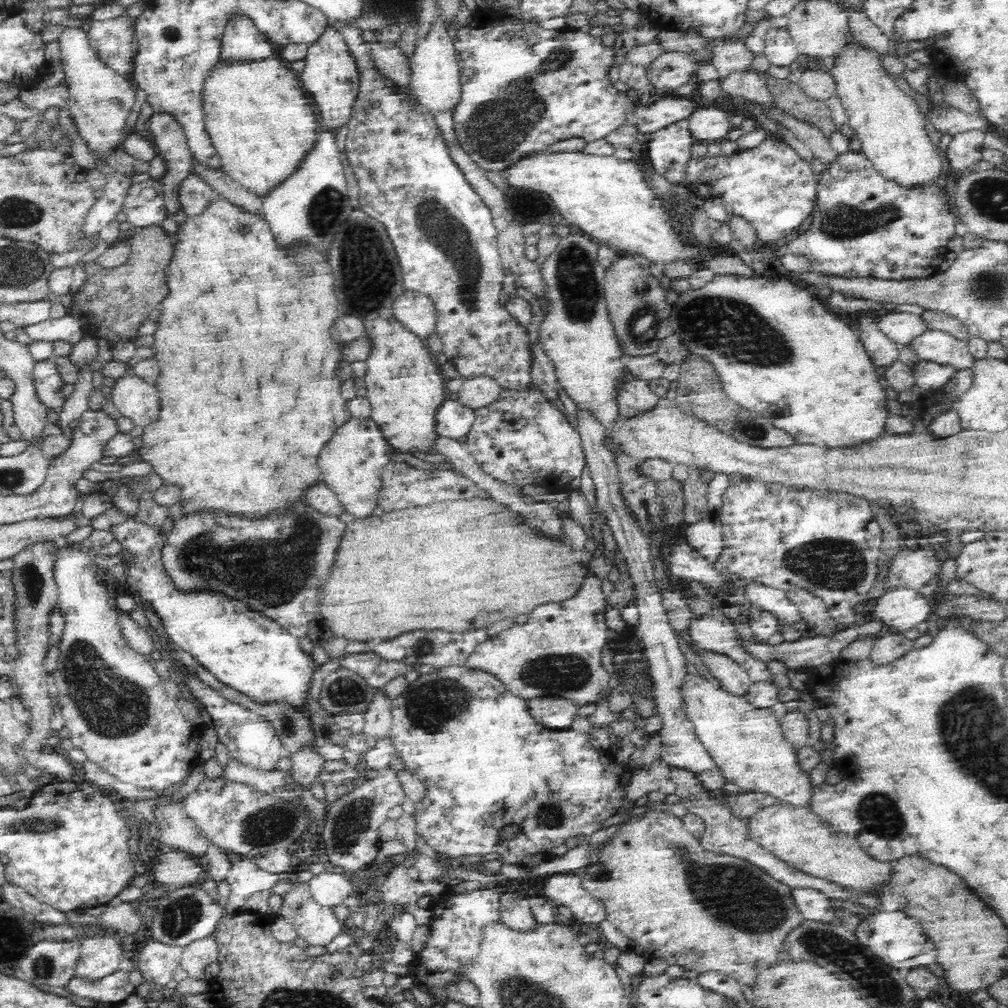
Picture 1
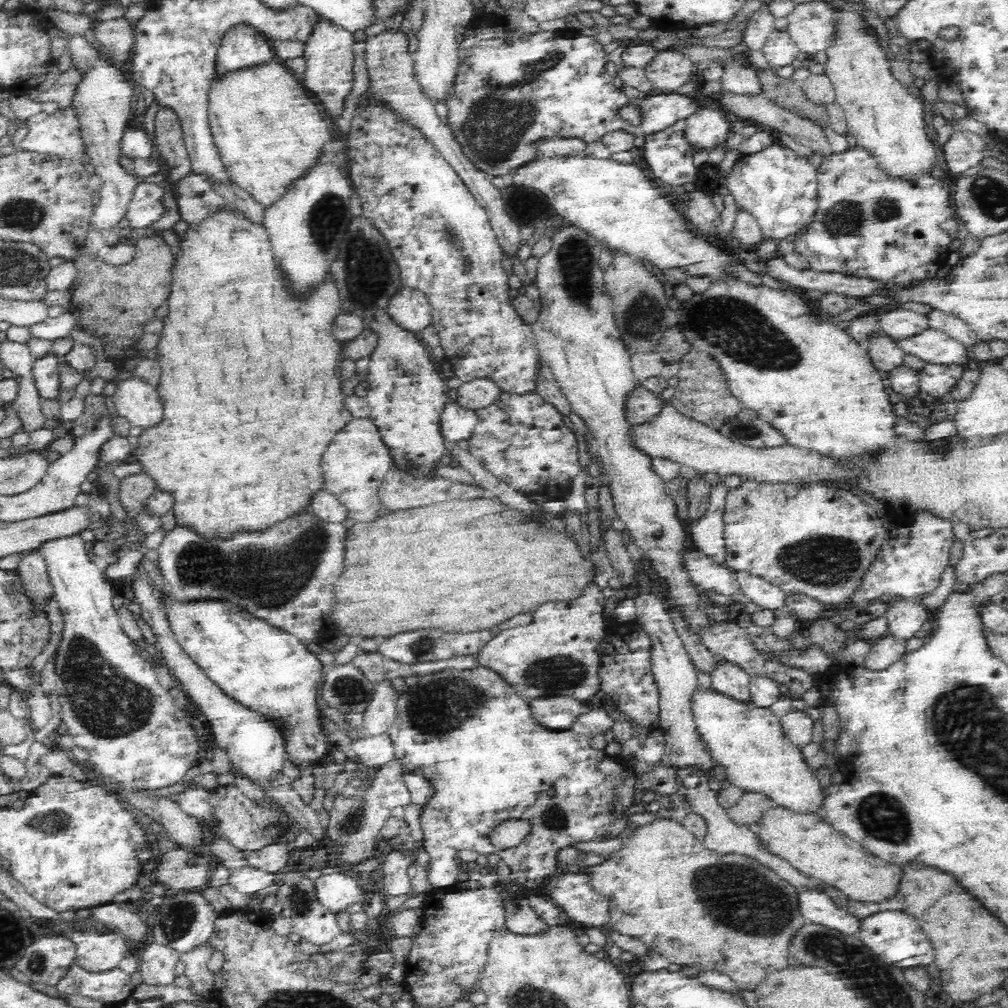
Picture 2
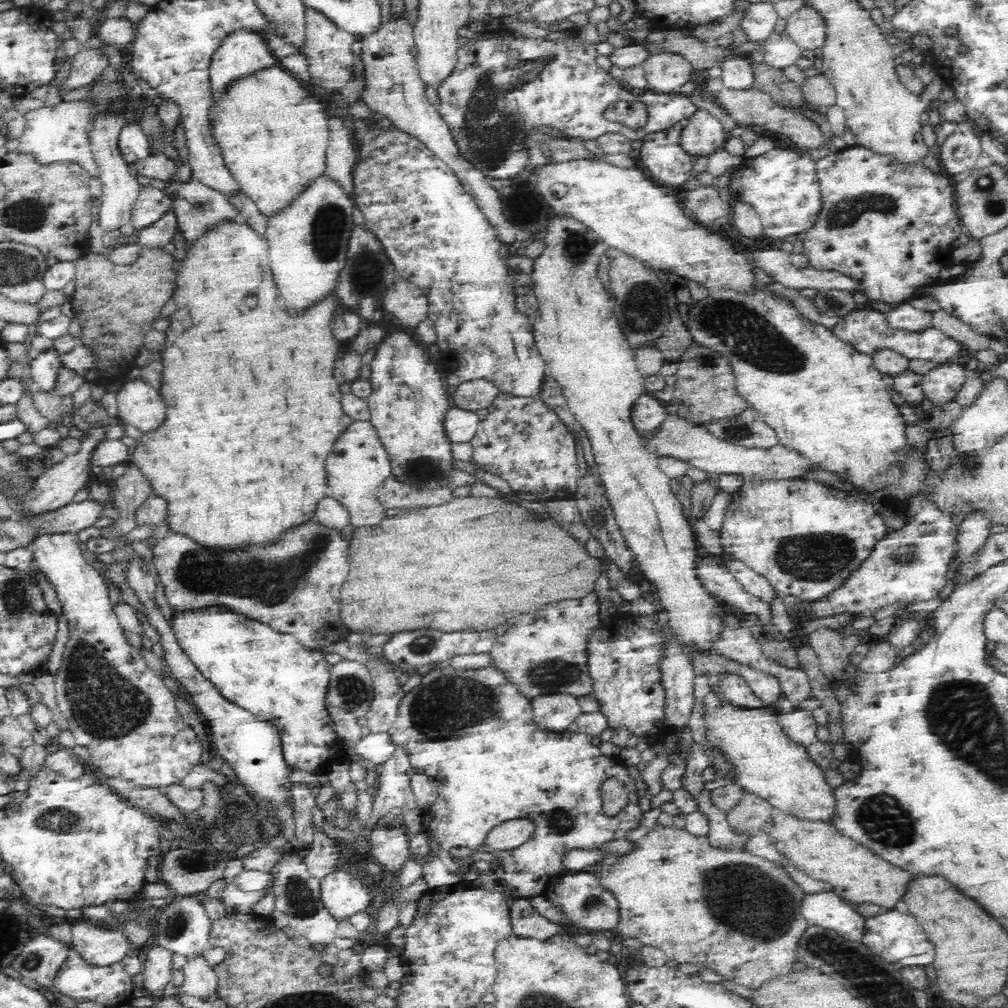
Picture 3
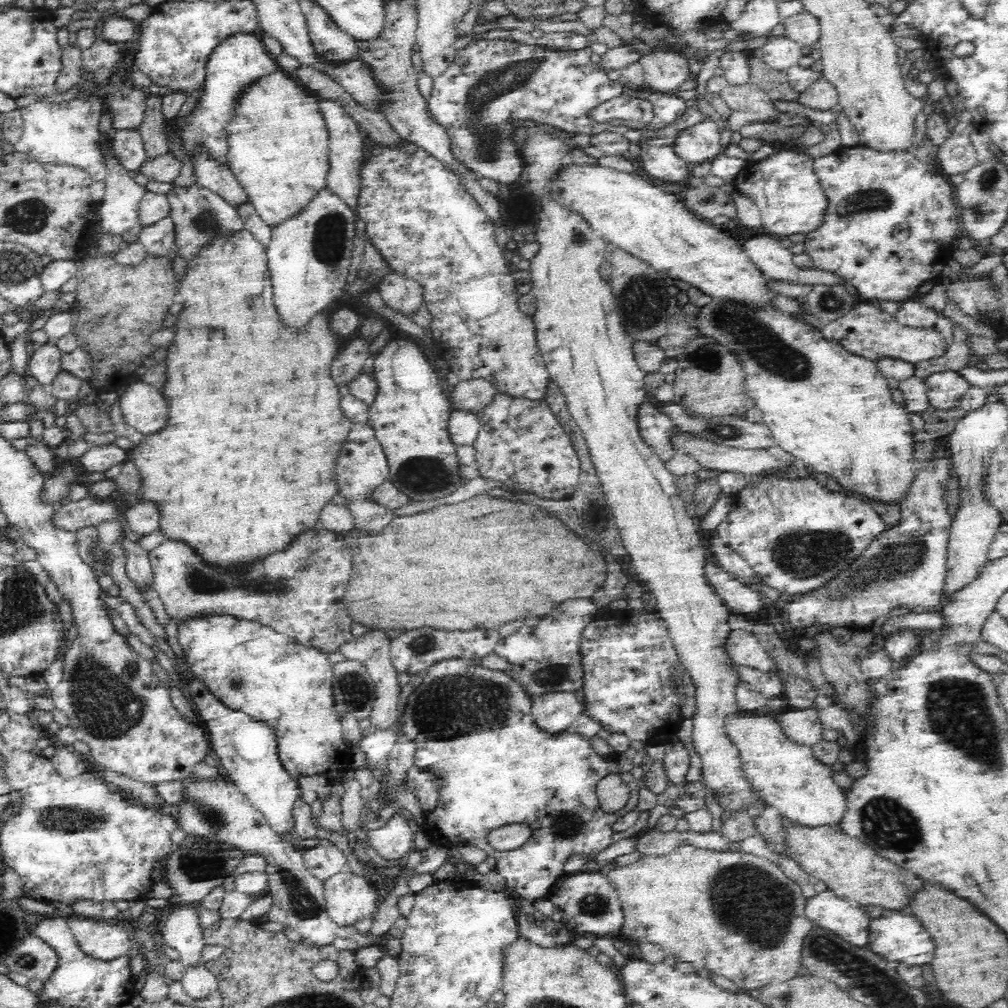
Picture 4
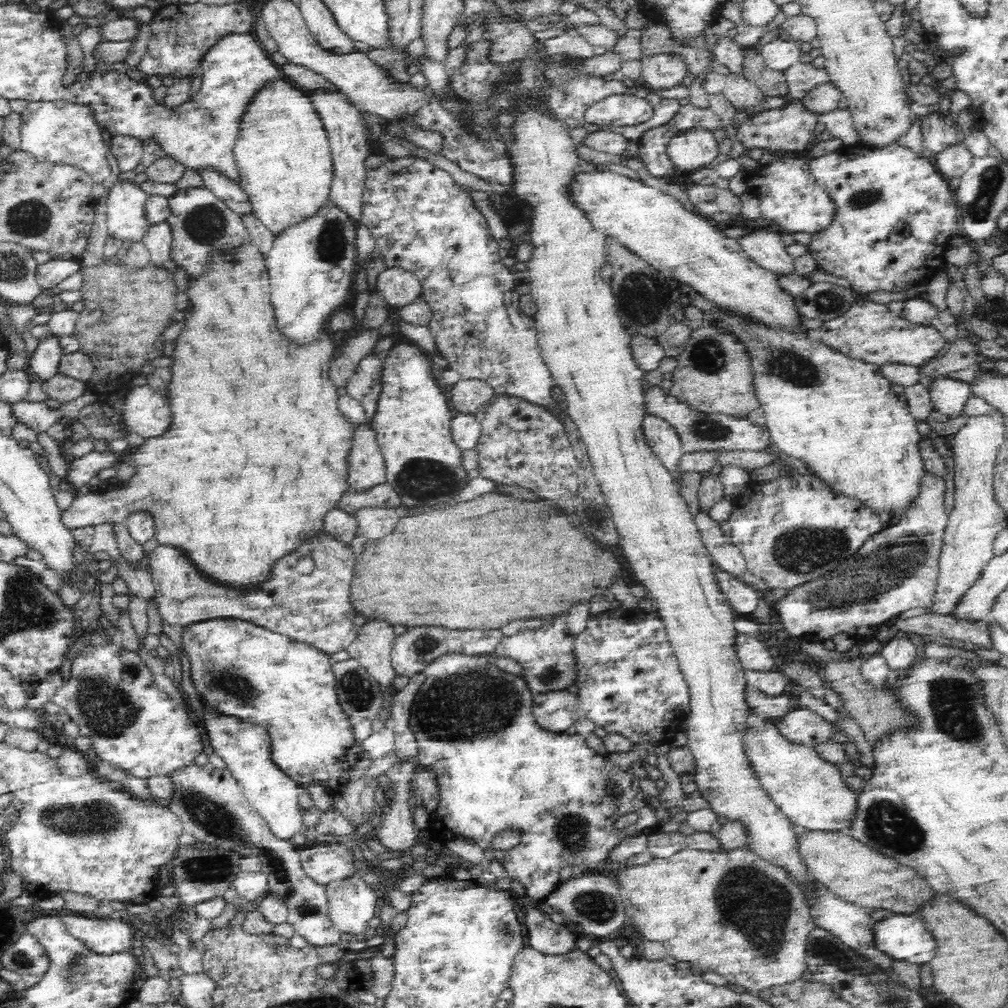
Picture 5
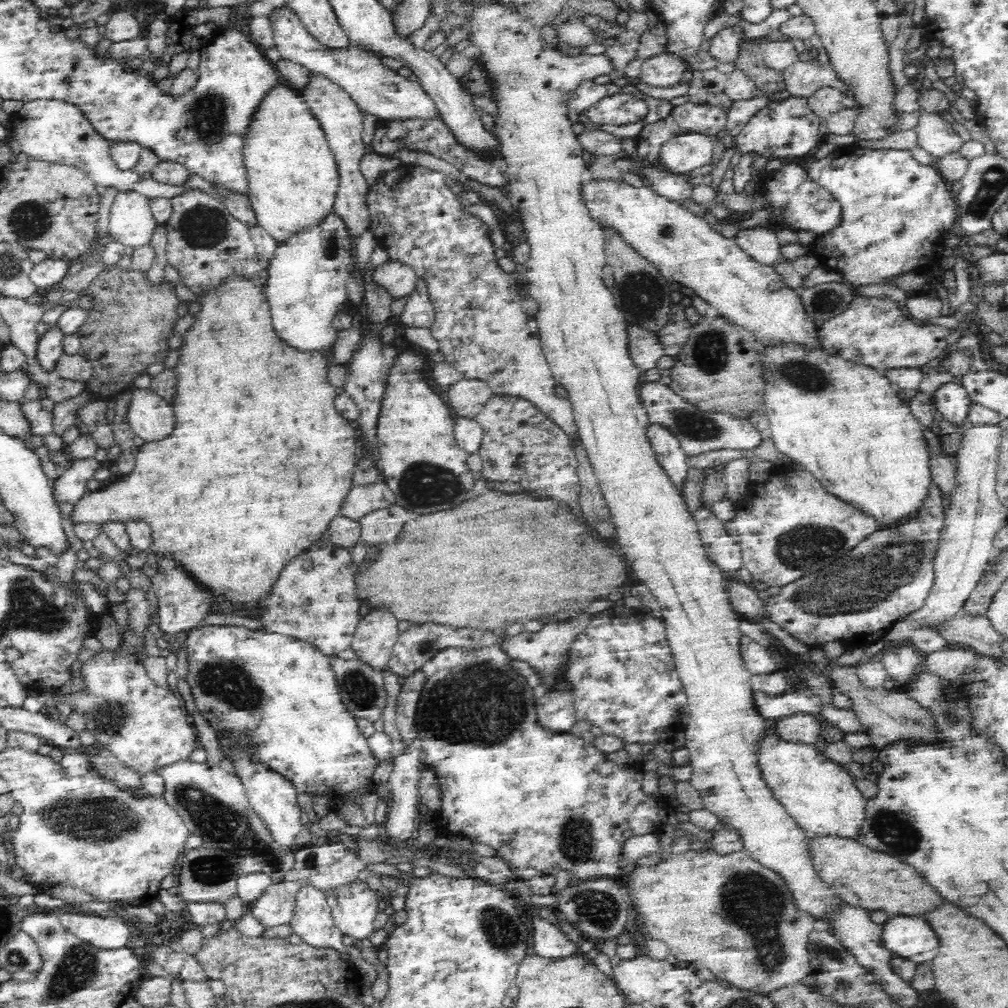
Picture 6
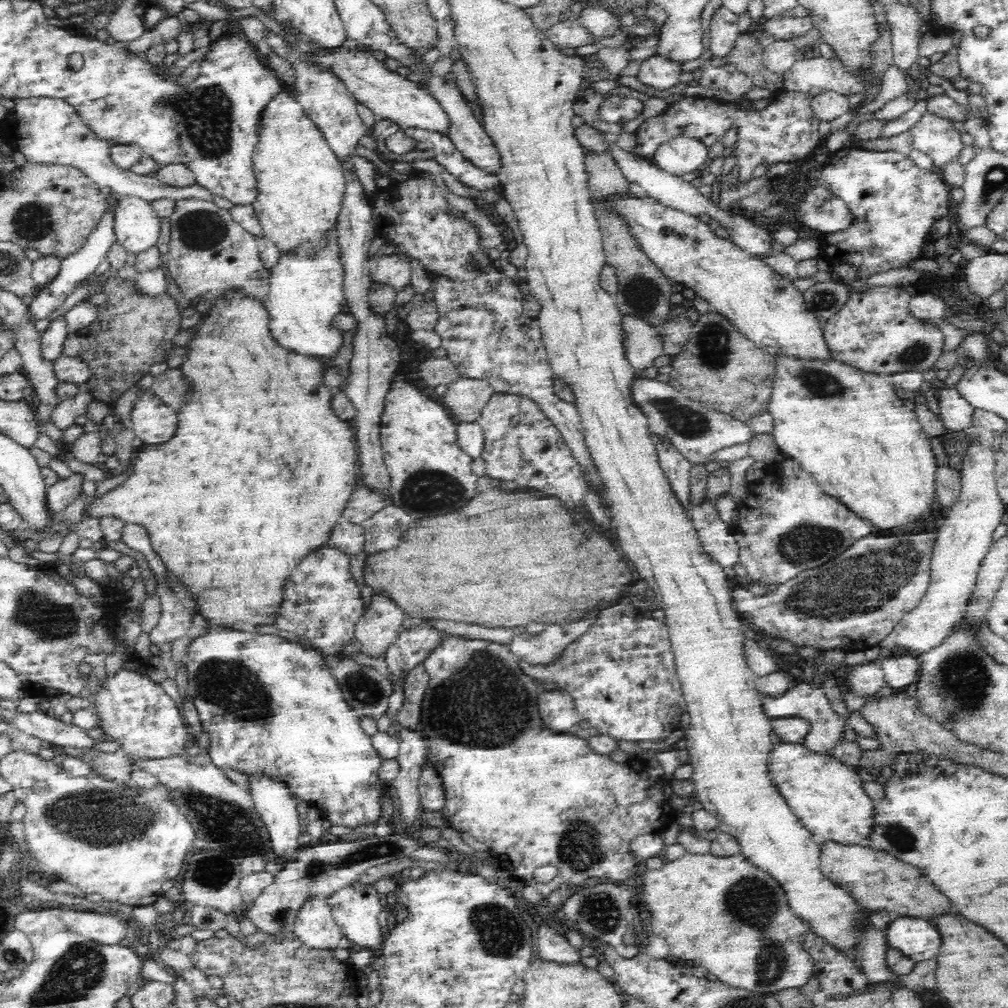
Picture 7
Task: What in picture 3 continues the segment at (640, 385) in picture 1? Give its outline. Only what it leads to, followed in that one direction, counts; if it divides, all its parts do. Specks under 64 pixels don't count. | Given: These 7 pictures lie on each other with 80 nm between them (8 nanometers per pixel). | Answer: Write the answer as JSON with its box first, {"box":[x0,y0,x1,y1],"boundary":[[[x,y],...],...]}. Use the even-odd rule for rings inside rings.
{"box":[631,390,666,435],"boundary":[[[646,390],[637,396],[631,408],[631,421],[640,435],[652,434],[666,415],[666,404]]]}

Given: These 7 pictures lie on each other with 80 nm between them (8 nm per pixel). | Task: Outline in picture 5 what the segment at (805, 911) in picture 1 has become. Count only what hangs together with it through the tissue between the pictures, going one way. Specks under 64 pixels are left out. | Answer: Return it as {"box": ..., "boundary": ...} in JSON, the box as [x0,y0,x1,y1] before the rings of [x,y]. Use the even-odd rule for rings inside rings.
{"box":[809,890,892,973],"boundary":[[[823,890],[809,906],[809,913],[811,919],[818,927],[831,932],[834,936],[840,938],[840,941],[846,944],[846,946],[849,946],[866,956],[868,961],[886,967],[886,969],[892,973],[892,970],[890,969],[892,958],[884,956],[884,954],[874,946],[873,924],[875,922],[872,920],[867,908],[852,904],[851,902],[838,898],[833,892]]]}

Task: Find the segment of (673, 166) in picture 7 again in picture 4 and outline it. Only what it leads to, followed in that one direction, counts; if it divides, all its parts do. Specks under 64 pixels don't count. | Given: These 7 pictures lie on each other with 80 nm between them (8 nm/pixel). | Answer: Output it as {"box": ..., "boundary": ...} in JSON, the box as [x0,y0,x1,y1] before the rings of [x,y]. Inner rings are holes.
{"box":[674,117,724,166],"boundary":[[[704,117],[678,136],[674,152],[692,166],[710,161],[724,150],[720,144],[720,136],[715,118]]]}

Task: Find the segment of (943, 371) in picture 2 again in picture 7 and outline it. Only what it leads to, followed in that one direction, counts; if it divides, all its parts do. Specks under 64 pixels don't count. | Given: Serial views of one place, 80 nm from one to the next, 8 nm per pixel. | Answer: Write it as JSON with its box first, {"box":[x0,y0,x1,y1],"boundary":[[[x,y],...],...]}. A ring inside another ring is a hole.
{"box":[940,387,975,431],"boundary":[[[942,387],[940,398],[940,420],[951,431],[972,430],[972,411],[975,409],[956,387]]]}

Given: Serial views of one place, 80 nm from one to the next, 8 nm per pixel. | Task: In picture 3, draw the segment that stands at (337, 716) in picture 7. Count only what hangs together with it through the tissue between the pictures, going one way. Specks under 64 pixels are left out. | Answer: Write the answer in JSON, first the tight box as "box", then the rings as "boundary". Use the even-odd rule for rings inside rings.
{"box":[172,606,345,775],"boundary":[[[228,606],[174,611],[172,629],[182,650],[203,676],[214,684],[221,696],[249,710],[257,719],[276,725],[282,739],[284,758],[290,770],[319,770],[324,775],[331,764],[336,762],[336,758],[345,757],[345,747],[339,740],[325,704],[324,694],[328,690],[330,665],[319,649],[308,648],[293,634],[278,632],[265,623],[234,612]]]}

